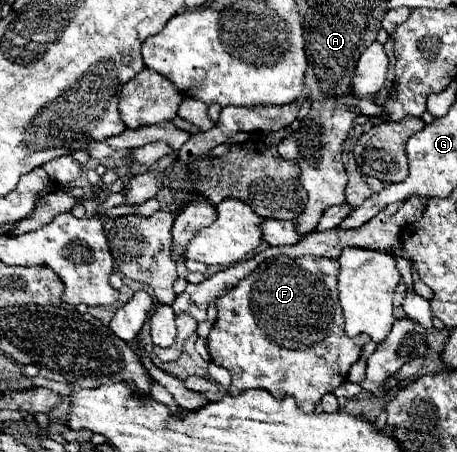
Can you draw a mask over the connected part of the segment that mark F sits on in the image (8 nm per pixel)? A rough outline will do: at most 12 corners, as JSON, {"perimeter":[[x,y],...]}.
{"perimeter":[[274,256],[216,298],[232,396],[312,412],[370,338],[332,258]]}

